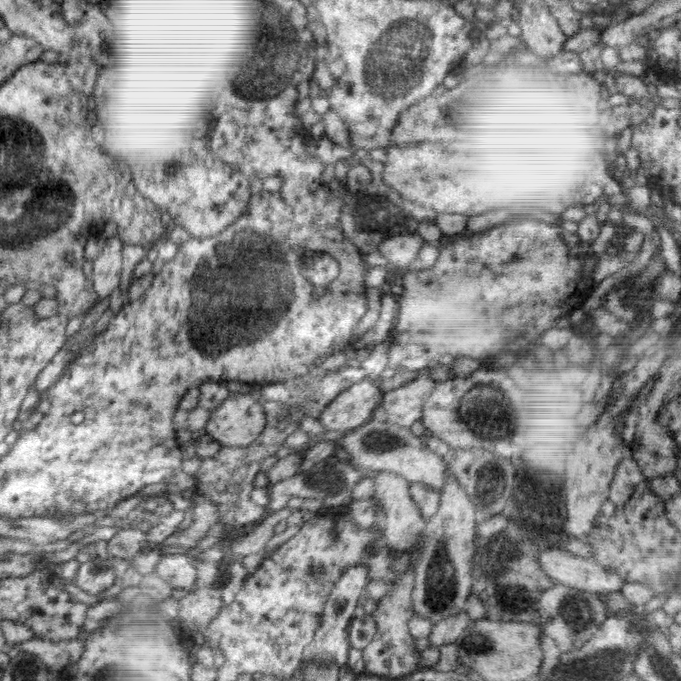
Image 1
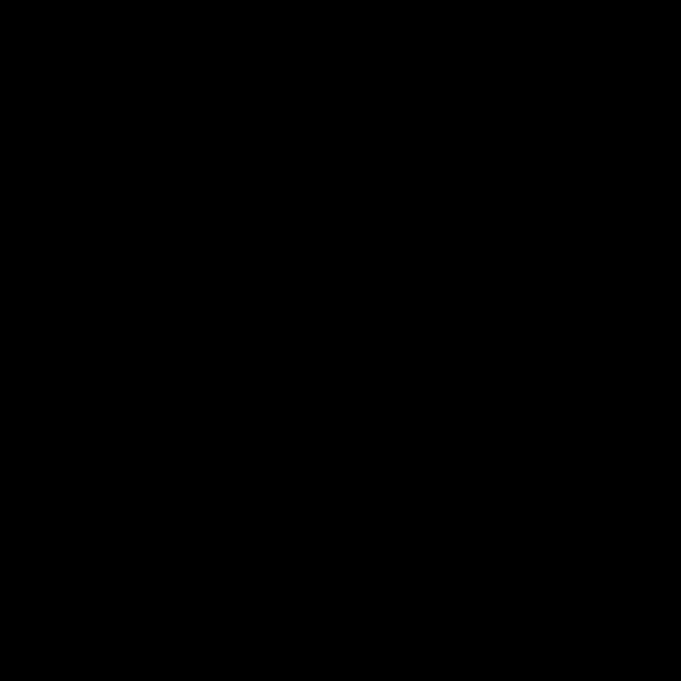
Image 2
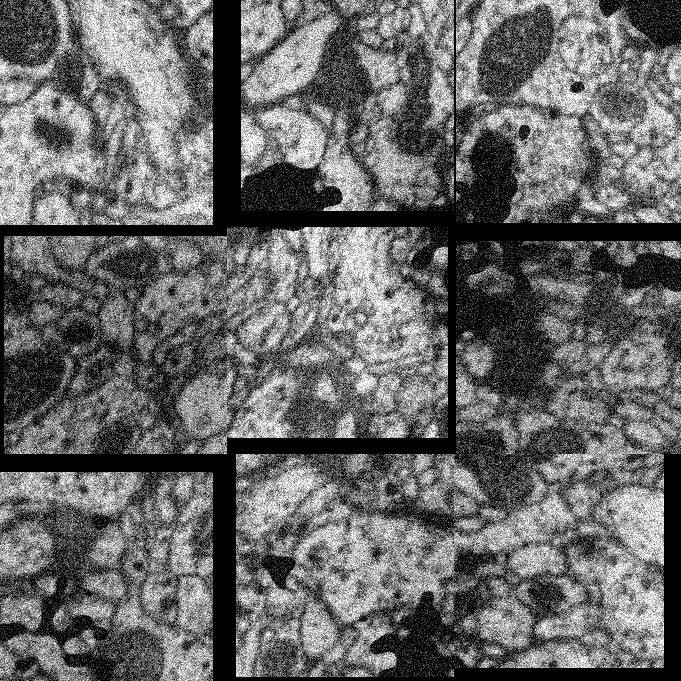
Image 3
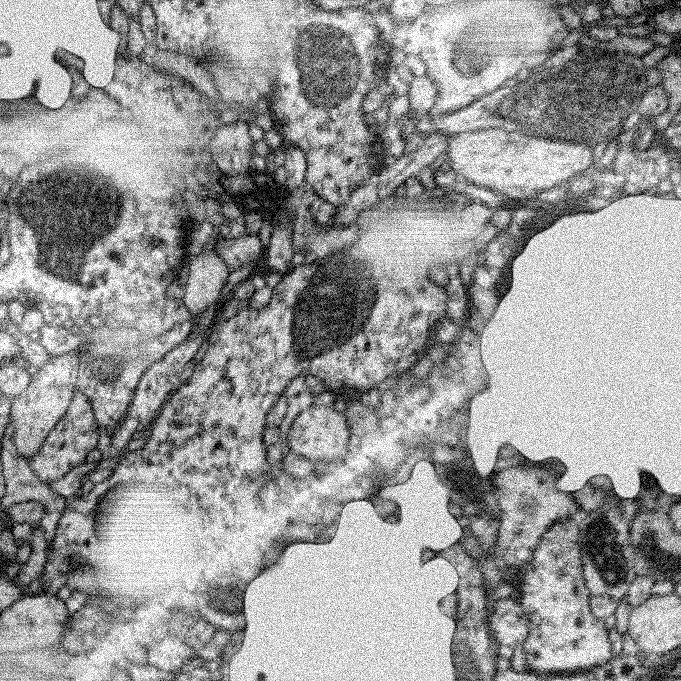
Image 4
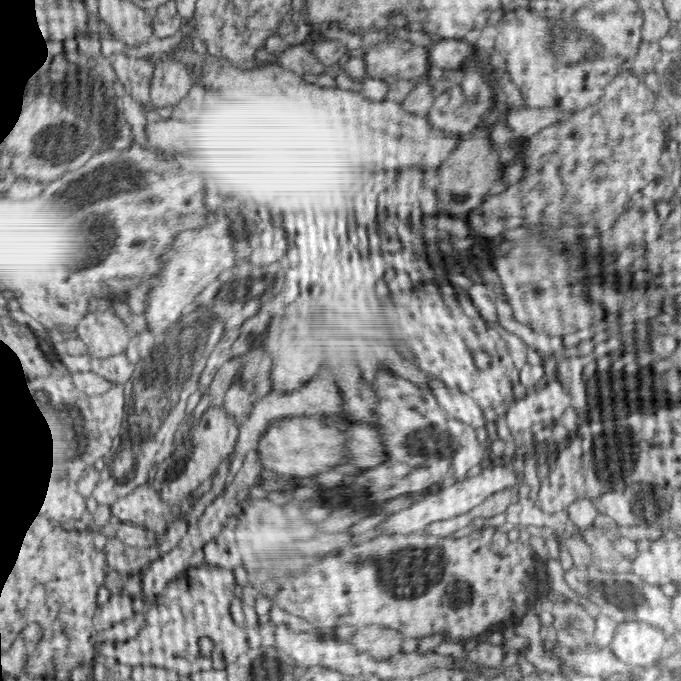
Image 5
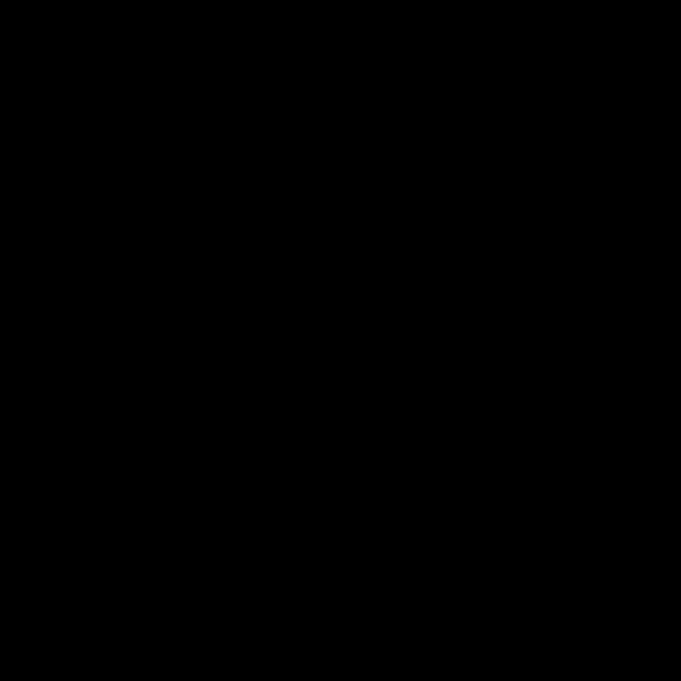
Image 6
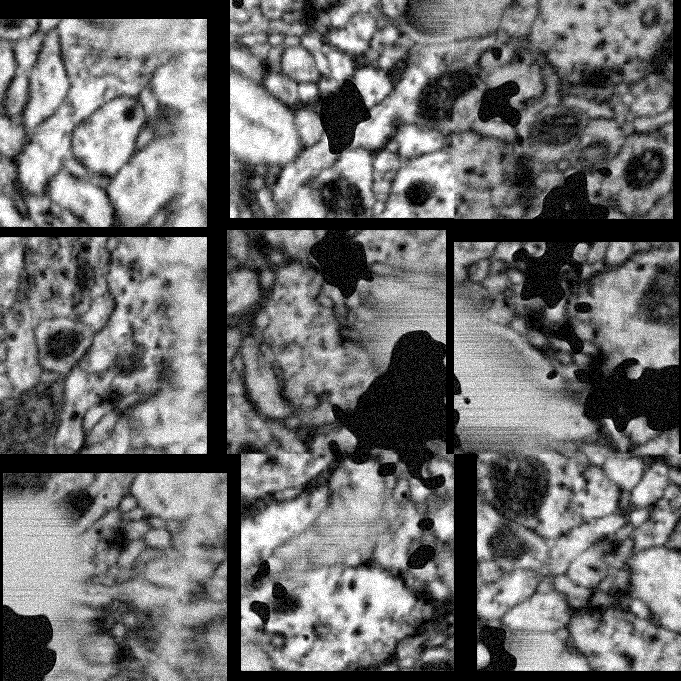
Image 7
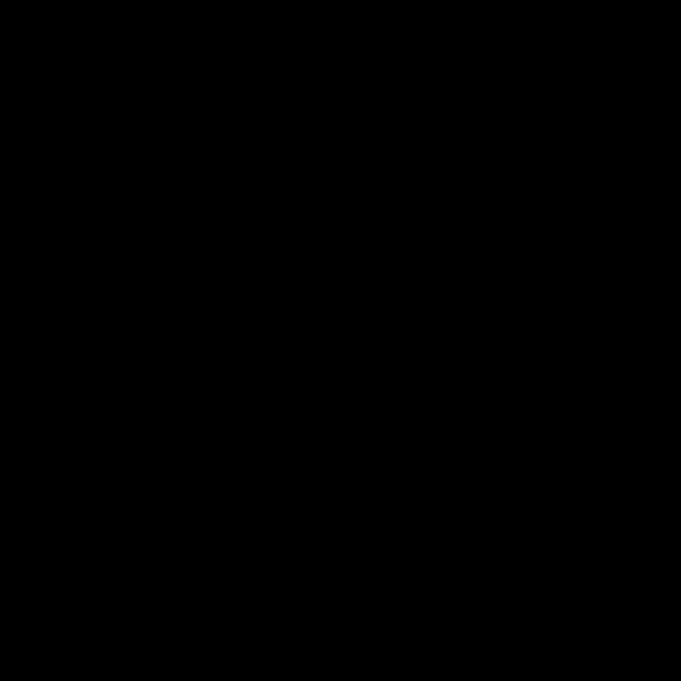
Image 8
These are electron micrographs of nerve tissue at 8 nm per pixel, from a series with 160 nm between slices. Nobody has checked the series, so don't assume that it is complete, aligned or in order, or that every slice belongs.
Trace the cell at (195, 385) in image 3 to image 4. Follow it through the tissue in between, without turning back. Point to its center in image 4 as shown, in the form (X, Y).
(319, 434)

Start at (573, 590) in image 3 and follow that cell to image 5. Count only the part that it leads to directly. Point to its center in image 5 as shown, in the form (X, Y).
(622, 597)

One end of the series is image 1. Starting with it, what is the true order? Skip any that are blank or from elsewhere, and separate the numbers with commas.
1, 4, 5, 7, 3

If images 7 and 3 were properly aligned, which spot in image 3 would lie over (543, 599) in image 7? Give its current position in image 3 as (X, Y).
(552, 544)

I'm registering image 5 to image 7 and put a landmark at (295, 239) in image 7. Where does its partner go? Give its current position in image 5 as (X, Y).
(406, 207)

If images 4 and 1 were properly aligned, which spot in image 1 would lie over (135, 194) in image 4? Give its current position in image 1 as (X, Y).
(55, 136)

